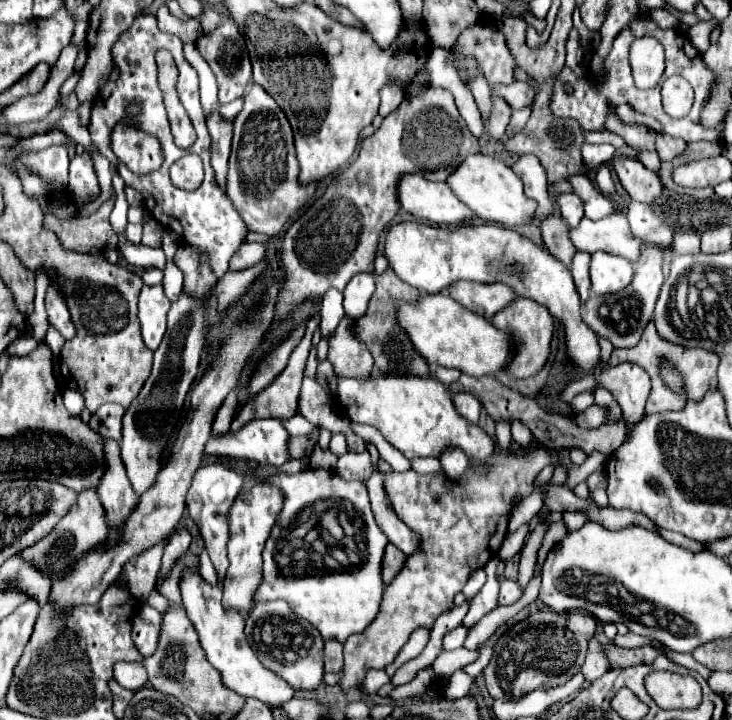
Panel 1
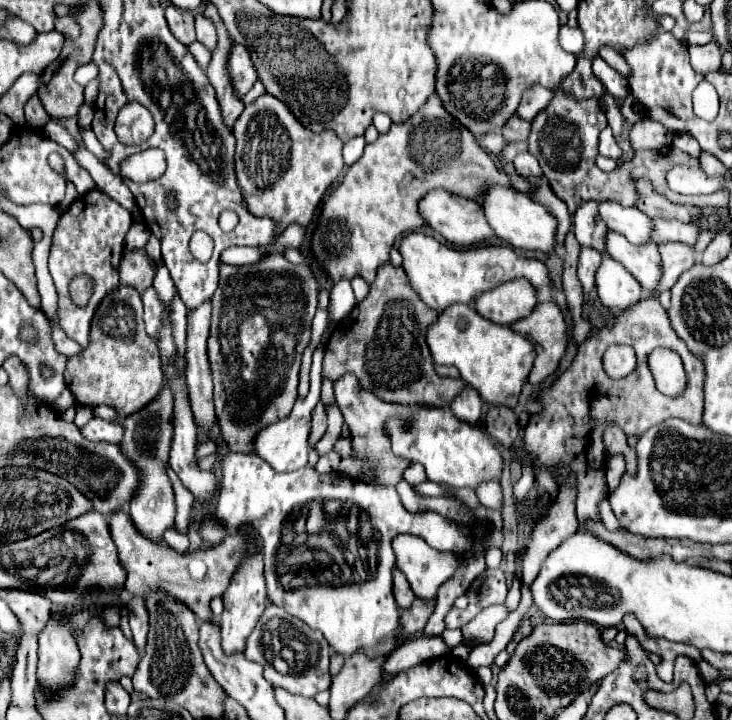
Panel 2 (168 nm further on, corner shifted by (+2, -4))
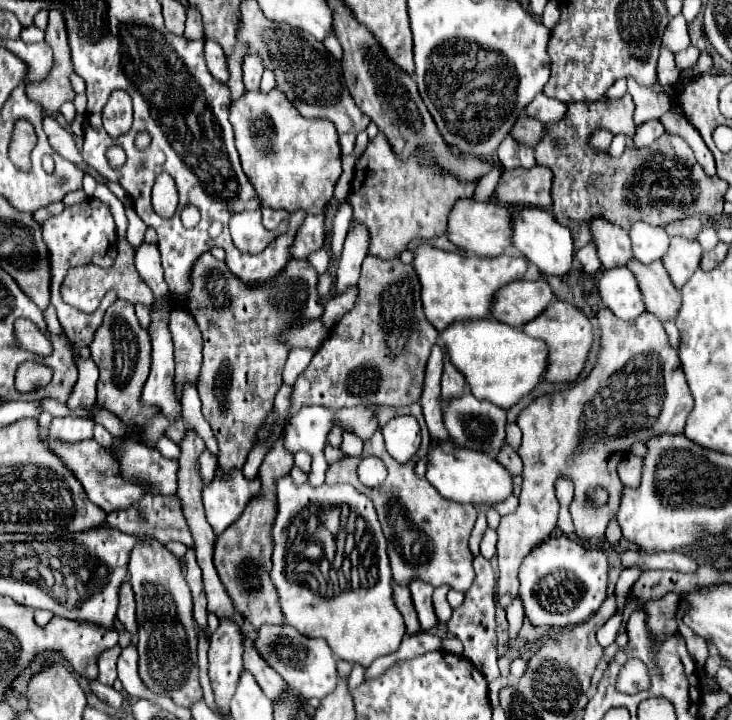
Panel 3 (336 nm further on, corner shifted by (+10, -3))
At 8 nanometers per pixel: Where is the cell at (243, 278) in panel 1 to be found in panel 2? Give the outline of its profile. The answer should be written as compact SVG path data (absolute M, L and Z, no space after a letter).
M279 254L249 266L219 264L219 286L211 296L211 330L207 340L207 356L213 374L213 396L221 438L231 452L253 454L253 436L265 424L273 424L289 416L297 400L297 374L301 356L311 342L311 322L317 310L319 284L309 266L295 266Z

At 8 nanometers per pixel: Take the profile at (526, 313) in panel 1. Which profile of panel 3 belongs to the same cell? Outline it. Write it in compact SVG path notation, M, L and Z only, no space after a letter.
M553 301L551 305L547 305L547 309L541 315L537 315L529 323L525 323L521 329L529 337L537 337L537 339L545 341L545 345L547 345L547 365L545 365L545 373L543 373L545 381L565 383L565 381L577 379L577 375L583 369L583 361L591 349L591 341L593 341L591 323L579 309L575 309L563 301Z

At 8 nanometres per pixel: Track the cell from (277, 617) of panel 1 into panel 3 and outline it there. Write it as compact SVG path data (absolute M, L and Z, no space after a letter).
M265 623L255 631L253 645L257 653L267 661L267 665L273 667L287 681L287 685L293 687L297 693L301 693L305 699L311 699L311 697L323 699L333 691L337 683L337 671L335 671L337 659L329 651L329 645L323 639L305 637L287 623L281 623L281 625Z

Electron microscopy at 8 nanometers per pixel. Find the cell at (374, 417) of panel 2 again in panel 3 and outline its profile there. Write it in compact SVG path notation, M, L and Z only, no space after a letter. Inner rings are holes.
M413 403L413 405L407 405L407 407L393 407L393 409L391 407L371 405L369 409L375 413L375 417L379 421L379 427L373 433L373 437L363 443L363 455L359 455L359 457L343 457L343 459L331 463L329 469L327 469L327 479L325 481L329 485L333 485L333 483L349 483L357 491L365 493L375 503L379 519L381 519L381 525L383 525L383 533L387 537L387 553L389 553L389 561L391 561L391 571L393 571L395 583L407 585L409 579L425 579L433 587L437 587L441 583L447 583L453 589L465 593L467 587L471 587L471 583L473 583L473 567L471 567L473 555L469 551L467 541L469 541L469 533L473 529L473 523L477 519L477 509L473 505L469 505L469 503L461 505L461 503L453 503L449 499L443 499L439 495L439 491L433 489L427 479L415 477L413 467L415 467L415 463L421 457L427 455L427 449L429 449L429 431L427 431L425 419L421 415L419 403ZM397 415L413 415L419 421L419 425L421 425L421 437L423 437L421 447L407 463L395 461L387 453L385 443L383 443L381 429L387 425L389 419L393 419ZM367 455L381 457L383 463L387 465L387 471L389 471L385 483L379 487L377 493L373 493L367 487L363 487L359 483L359 479L357 479L357 473L355 473L359 461L363 457L367 457Z

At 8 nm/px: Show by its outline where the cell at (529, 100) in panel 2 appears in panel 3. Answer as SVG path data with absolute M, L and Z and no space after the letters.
M539 93L527 107L525 107L525 113L533 119L539 119L543 123L549 123L549 121L557 121L565 115L567 111L567 105L553 99L553 97L547 97L545 93Z

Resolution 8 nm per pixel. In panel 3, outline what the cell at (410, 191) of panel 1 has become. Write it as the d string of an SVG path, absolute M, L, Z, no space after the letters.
M459 199L449 211L447 237L453 245L463 249L467 255L477 257L497 257L511 245L511 227L509 227L509 211L505 207L497 207L489 201L475 199Z

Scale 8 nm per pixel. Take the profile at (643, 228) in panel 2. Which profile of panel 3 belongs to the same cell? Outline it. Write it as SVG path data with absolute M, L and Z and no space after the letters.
M631 221L627 227L627 235L631 239L633 257L641 263L651 263L653 259L661 259L669 247L669 237L661 227L649 225L645 221Z

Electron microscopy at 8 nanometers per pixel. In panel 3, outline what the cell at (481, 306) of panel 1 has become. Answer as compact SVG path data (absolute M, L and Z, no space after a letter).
M541 277L537 281L525 281L525 279L519 279L519 281L511 281L507 285L503 285L497 293L495 293L495 299L493 299L493 309L491 309L491 317L501 321L501 323L507 323L511 327L521 327L523 323L527 323L529 319L535 319L537 313L541 313L551 301L555 299L549 283Z

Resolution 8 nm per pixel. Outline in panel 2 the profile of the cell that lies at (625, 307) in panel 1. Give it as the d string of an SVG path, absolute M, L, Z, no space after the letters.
M683 242L659 244L659 254L663 260L661 286L673 286L681 278L681 272L689 270L693 262L697 262L693 246L687 246Z

